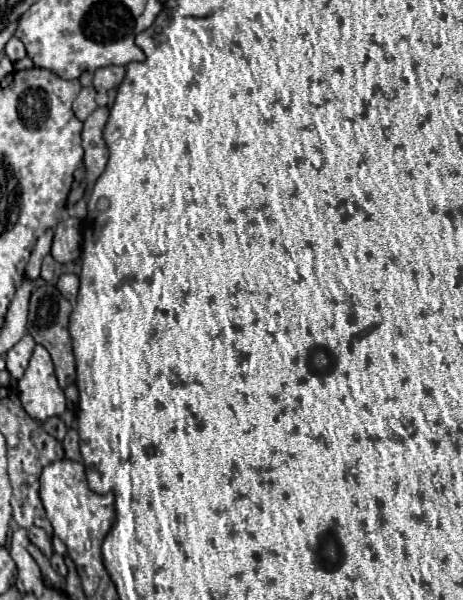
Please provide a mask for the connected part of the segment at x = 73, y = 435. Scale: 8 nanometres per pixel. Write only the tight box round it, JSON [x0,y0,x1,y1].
[63,429,81,461]

